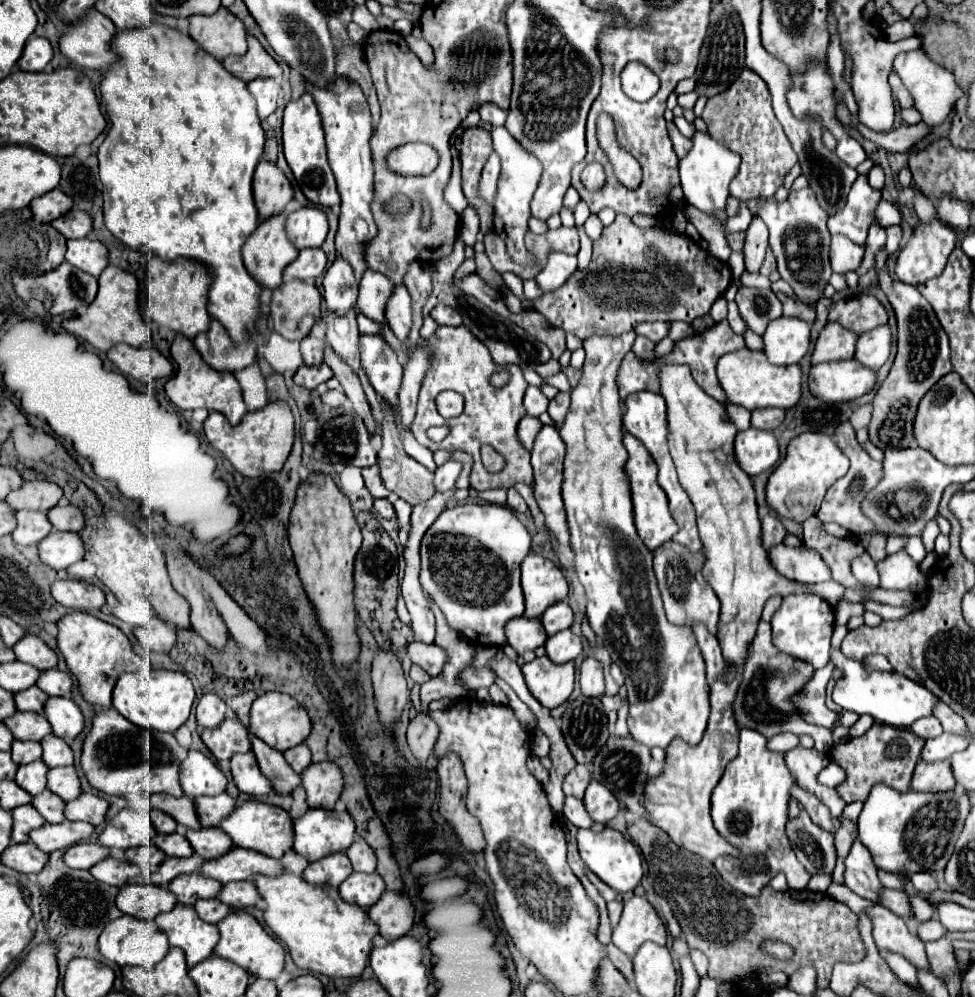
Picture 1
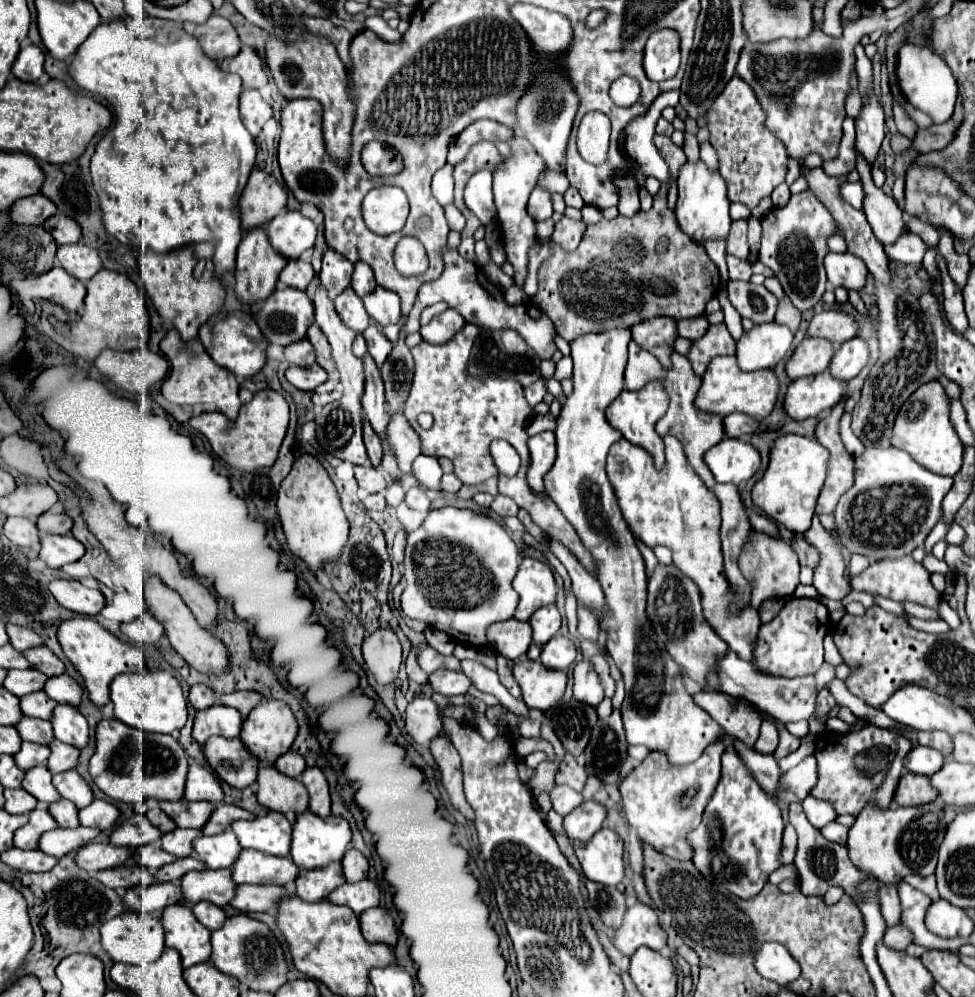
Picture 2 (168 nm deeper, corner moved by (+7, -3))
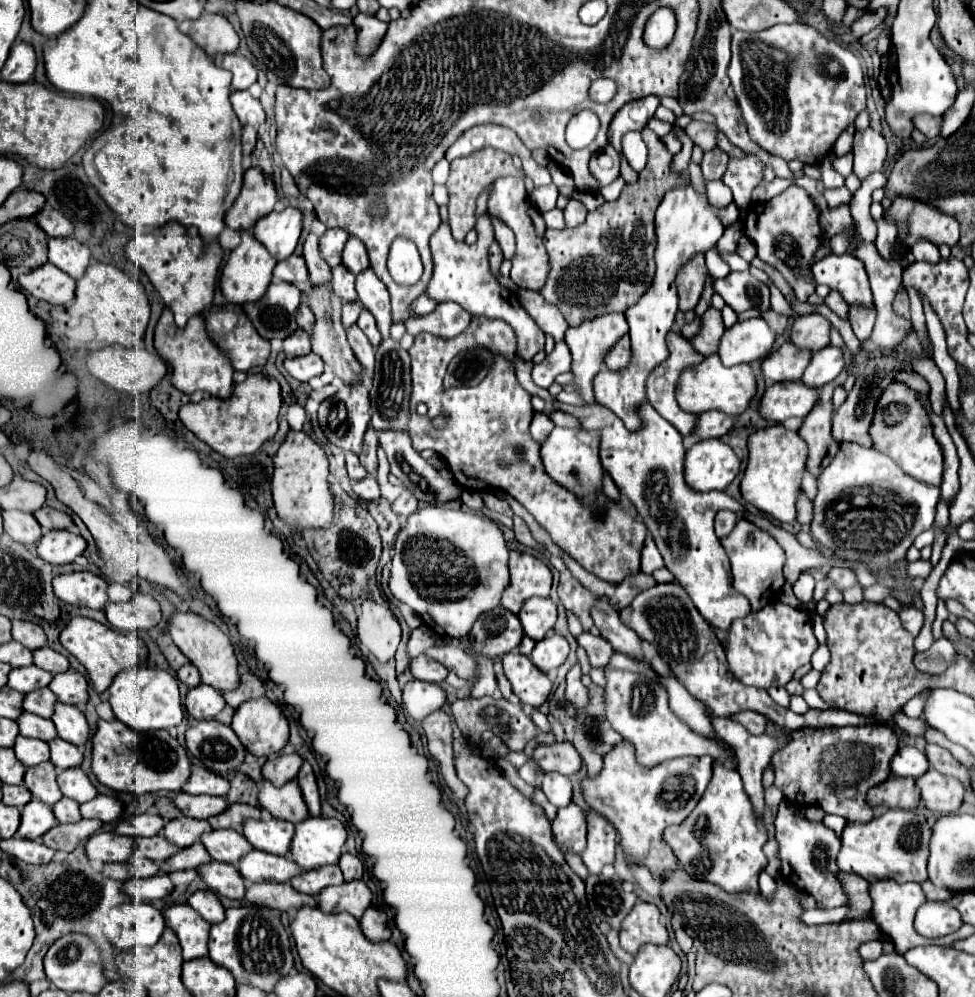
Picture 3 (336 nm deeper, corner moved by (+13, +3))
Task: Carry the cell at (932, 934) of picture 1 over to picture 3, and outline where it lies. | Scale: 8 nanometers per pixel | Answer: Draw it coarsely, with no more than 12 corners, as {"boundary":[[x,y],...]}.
{"boundary":[[879,940],[859,946],[863,960],[875,960],[881,956]]}

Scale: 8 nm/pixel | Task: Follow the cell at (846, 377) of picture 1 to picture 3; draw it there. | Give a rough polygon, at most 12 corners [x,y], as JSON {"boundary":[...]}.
{"boundary":[[779,382],[759,400],[761,418],[805,418],[817,390]]}

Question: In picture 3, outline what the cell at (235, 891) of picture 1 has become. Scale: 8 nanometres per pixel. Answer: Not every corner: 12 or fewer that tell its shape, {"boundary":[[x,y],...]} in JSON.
{"boundary":[[249,884],[245,902],[289,912],[317,906],[289,884]]}

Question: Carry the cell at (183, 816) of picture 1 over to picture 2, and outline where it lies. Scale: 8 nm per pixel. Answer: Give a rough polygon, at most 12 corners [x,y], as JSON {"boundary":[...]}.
{"boundary":[[159,802],[177,828],[201,830],[211,802]]}

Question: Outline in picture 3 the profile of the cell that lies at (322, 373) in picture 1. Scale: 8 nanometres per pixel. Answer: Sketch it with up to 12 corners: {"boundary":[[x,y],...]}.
{"boundary":[[317,354],[285,360],[285,370],[299,382],[323,374]]}

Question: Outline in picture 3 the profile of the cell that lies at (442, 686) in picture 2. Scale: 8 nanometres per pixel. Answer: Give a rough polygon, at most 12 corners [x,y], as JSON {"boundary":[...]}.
{"boundary":[[423,654],[411,660],[409,670],[425,682],[443,682],[447,668]]}

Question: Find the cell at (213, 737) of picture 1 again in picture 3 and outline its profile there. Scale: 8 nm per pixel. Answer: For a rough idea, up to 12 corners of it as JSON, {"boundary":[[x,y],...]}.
{"boundary":[[205,684],[189,688],[185,708],[195,720],[215,718],[223,694]]}

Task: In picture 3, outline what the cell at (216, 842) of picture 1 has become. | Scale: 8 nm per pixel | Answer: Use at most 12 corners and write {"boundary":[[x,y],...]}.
{"boundary":[[237,830],[207,832],[201,842],[213,860],[239,864],[253,846]]}

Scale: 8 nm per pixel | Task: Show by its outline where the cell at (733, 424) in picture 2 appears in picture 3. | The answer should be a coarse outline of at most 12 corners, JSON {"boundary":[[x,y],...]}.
{"boundary":[[711,410],[697,416],[699,440],[721,438],[733,418]]}

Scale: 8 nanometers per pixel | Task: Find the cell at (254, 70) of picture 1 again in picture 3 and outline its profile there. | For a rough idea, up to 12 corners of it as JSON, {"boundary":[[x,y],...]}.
{"boundary":[[239,52],[225,54],[233,90],[247,90],[257,68]]}

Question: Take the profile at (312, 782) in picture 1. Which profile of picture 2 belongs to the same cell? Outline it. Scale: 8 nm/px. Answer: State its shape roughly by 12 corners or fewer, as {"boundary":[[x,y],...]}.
{"boundary":[[305,768],[301,782],[309,810],[331,814],[329,784],[321,768]]}

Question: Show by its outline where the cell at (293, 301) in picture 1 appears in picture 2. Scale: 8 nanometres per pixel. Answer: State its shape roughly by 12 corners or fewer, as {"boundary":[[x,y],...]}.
{"boundary":[[297,288],[251,306],[263,336],[279,346],[307,336],[313,302]]}

